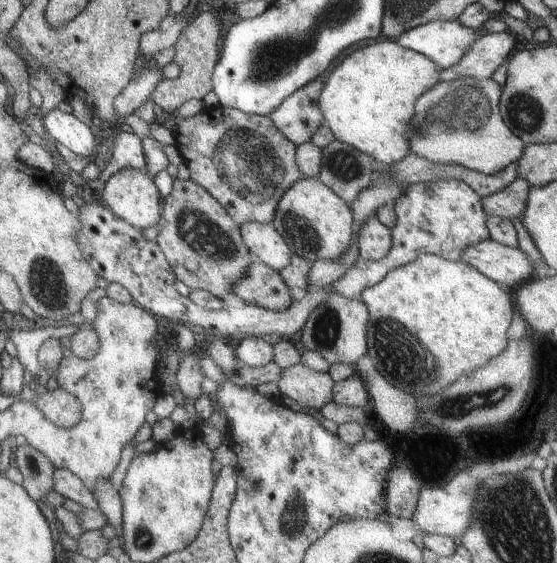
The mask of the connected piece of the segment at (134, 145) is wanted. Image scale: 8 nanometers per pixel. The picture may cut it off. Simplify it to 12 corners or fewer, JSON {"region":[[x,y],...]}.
{"region":[[118,132],[114,154],[100,180],[124,168],[148,172],[144,140]]}

